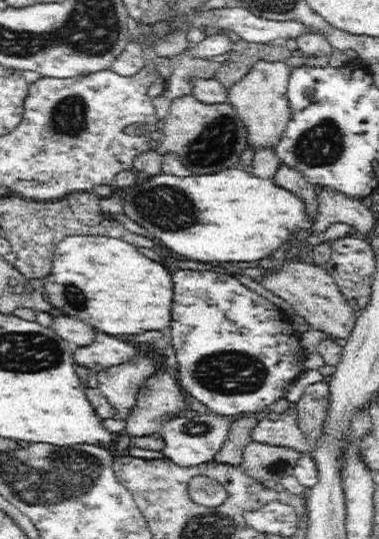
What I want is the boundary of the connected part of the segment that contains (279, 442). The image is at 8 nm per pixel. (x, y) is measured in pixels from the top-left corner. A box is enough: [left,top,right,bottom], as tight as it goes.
[252,410,310,453]

